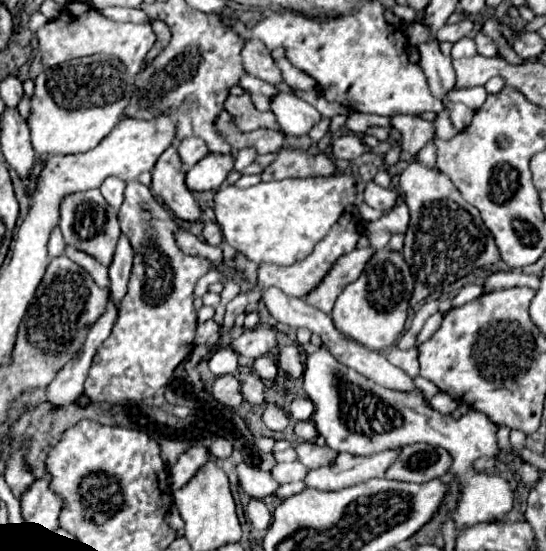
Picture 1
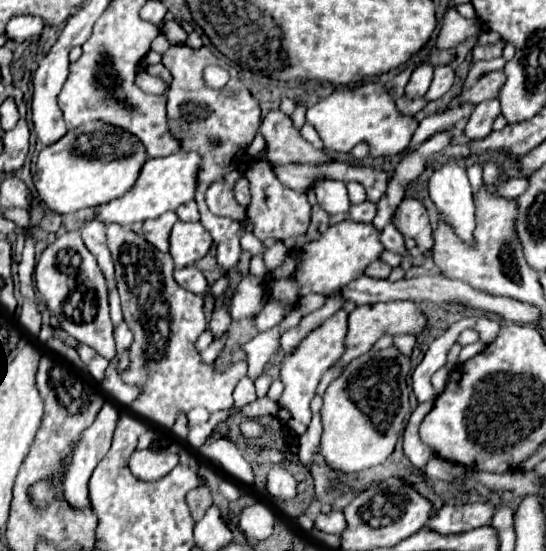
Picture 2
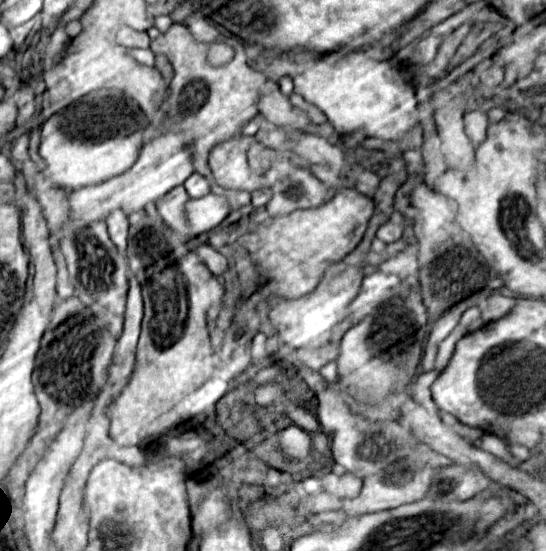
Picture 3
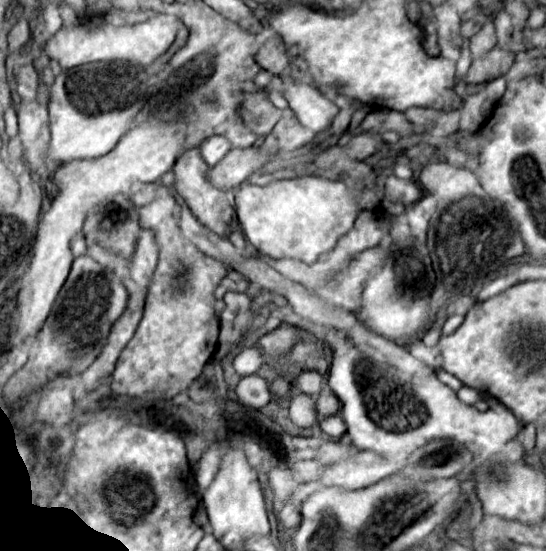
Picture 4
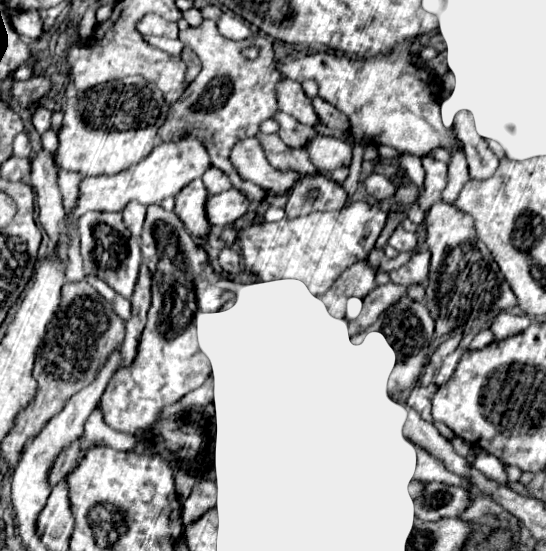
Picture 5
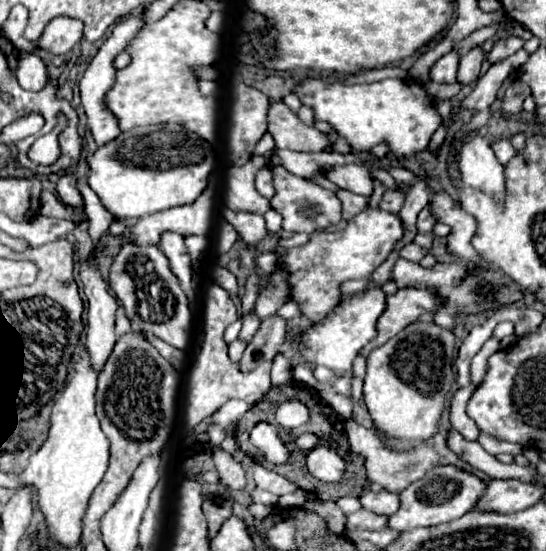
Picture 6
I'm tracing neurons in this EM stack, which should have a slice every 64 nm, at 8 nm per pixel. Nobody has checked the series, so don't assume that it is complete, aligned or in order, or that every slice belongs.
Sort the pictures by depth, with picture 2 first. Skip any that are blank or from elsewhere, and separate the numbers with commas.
2, 6, 3, 5, 1, 4

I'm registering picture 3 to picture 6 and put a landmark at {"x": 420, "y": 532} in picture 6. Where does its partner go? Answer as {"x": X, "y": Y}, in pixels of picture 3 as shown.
{"x": 382, "y": 514}

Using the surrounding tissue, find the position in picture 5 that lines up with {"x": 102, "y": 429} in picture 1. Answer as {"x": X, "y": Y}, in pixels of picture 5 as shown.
{"x": 114, "y": 454}

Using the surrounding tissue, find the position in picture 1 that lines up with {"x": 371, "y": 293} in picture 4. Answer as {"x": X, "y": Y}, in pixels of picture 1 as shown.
{"x": 347, "y": 297}

